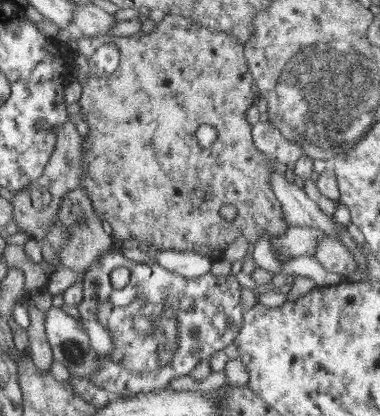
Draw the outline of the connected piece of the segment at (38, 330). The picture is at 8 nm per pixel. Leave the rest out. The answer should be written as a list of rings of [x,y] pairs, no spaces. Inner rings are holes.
[[[35,305],[28,306],[30,316],[30,326],[26,331],[29,337],[28,355],[31,361],[40,369],[42,373],[51,369],[53,362],[53,353],[46,339],[46,330],[44,330],[44,311],[40,311]]]

